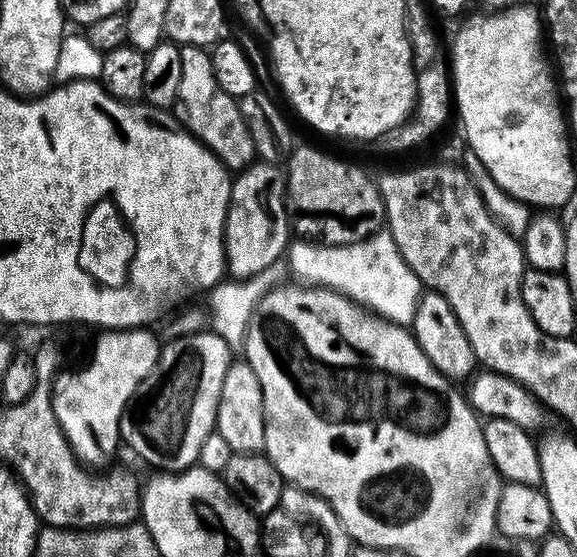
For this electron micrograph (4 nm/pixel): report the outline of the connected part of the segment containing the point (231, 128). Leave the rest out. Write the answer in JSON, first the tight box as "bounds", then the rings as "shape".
{"bounds":[173,45,257,171],"shape":[[[184,45],[181,48],[181,87],[177,87],[177,99],[173,106],[173,116],[184,129],[187,130],[191,136],[196,137],[197,140],[202,143],[206,149],[208,149],[215,158],[217,158],[221,164],[224,165],[228,171],[242,171],[247,168],[248,165],[252,164],[257,157],[257,141],[253,136],[252,126],[243,118],[243,109],[241,108],[240,102],[236,98],[229,95],[229,91],[221,91],[221,83],[217,83],[217,75],[213,75],[213,59],[211,58],[210,52],[204,47],[195,45]]]}

